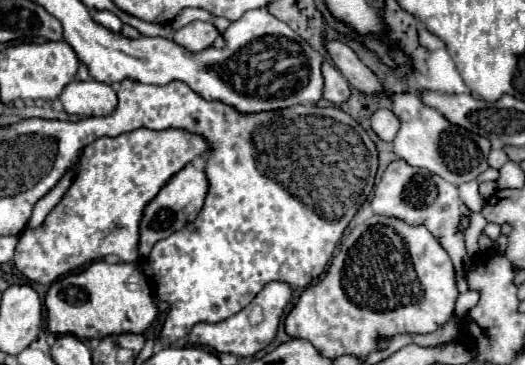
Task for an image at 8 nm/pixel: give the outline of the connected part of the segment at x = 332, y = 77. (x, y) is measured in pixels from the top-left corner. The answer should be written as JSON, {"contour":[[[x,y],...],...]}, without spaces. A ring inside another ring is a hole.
{"contour":[[[323,62],[323,78],[325,78],[325,90],[323,90],[325,100],[333,104],[341,104],[351,96],[347,80],[331,62]]]}

